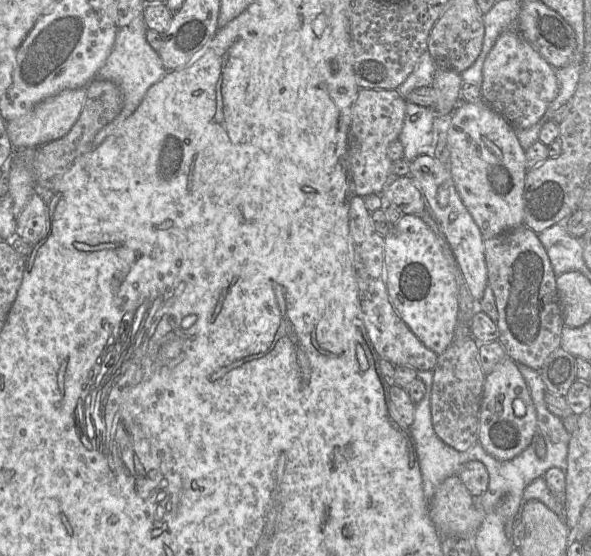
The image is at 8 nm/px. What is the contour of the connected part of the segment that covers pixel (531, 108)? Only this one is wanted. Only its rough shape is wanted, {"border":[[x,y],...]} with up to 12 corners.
{"border":[[519,33],[499,35],[482,100],[514,130],[558,92],[554,69]]}

